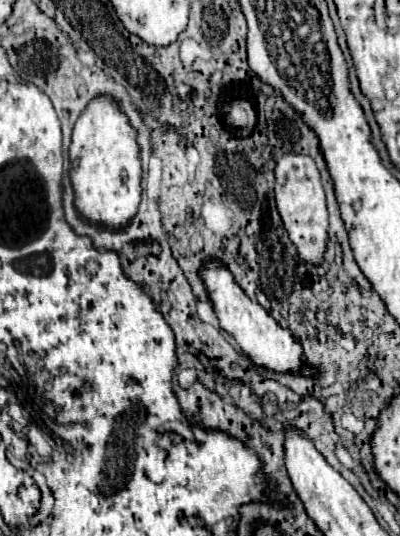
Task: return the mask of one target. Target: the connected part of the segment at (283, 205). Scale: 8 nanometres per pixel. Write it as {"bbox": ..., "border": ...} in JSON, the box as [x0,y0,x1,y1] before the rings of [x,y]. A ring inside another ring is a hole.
{"bbox":[275,155,329,263],"border":[[[283,155],[275,167],[275,199],[277,209],[281,213],[283,225],[295,243],[299,257],[307,263],[321,263],[321,255],[325,253],[325,243],[329,239],[327,229],[327,207],[325,207],[325,191],[321,185],[319,169],[315,161],[307,155]]]}

